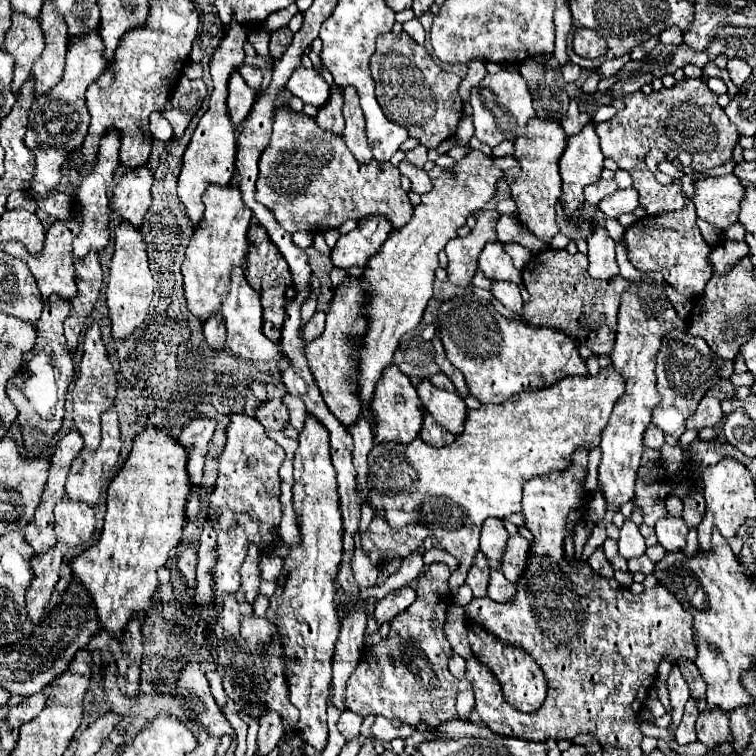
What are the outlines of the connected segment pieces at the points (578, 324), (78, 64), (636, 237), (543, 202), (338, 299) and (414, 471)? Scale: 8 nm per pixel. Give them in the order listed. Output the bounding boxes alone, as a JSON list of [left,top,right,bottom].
[[523,250,629,356],[25,30,107,196],[623,173,713,296],[511,118,567,242],[307,276,367,426],[369,364,625,592]]

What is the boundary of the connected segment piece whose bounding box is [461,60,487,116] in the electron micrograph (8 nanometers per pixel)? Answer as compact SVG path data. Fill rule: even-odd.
M473 60L473 62L467 64L467 68L469 68L469 70L467 70L467 76L465 76L465 80L461 82L461 98L463 98L463 110L465 110L465 114L471 116L471 104L469 104L471 88L477 86L487 72L485 72L485 62L483 62L483 60Z

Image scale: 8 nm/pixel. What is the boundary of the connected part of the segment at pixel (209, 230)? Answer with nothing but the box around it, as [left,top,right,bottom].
[181,186,251,320]

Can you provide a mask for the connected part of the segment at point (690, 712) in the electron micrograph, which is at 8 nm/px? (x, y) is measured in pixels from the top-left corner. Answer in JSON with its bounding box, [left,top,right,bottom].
[675,700,699,746]

